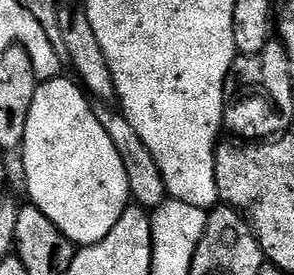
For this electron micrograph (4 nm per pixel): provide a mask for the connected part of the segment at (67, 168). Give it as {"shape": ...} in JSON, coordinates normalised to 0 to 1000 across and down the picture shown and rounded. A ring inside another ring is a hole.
{"shape":[[[194,280],[126,313],[116,382],[102,382],[102,440],[88,440],[88,498],[75,538],[82,564],[82,665],[95,676],[105,749],[143,760],[248,891],[320,895],[398,815],[442,745],[442,673],[429,611],[388,520],[337,451],[316,378],[286,316],[255,284]]]}

